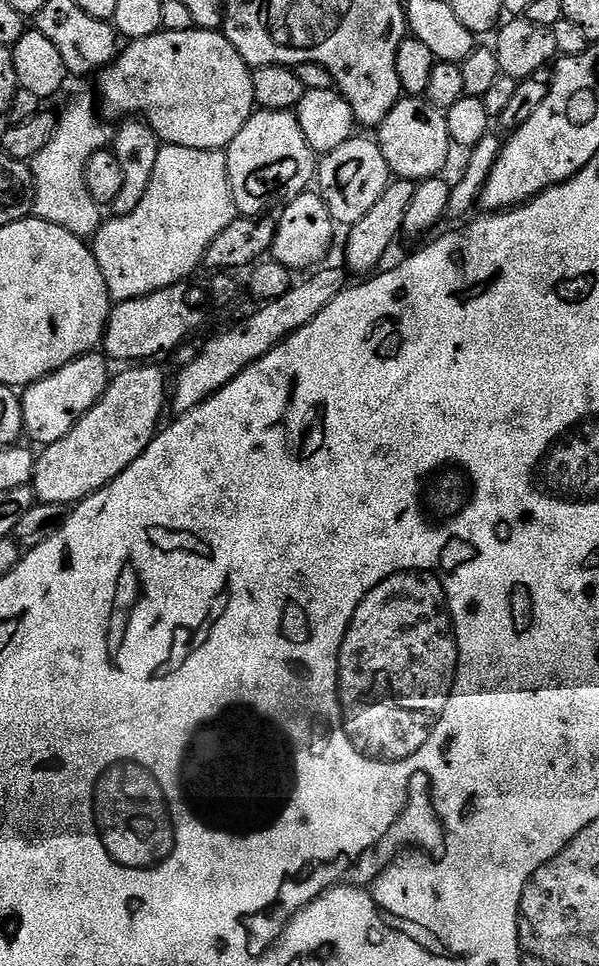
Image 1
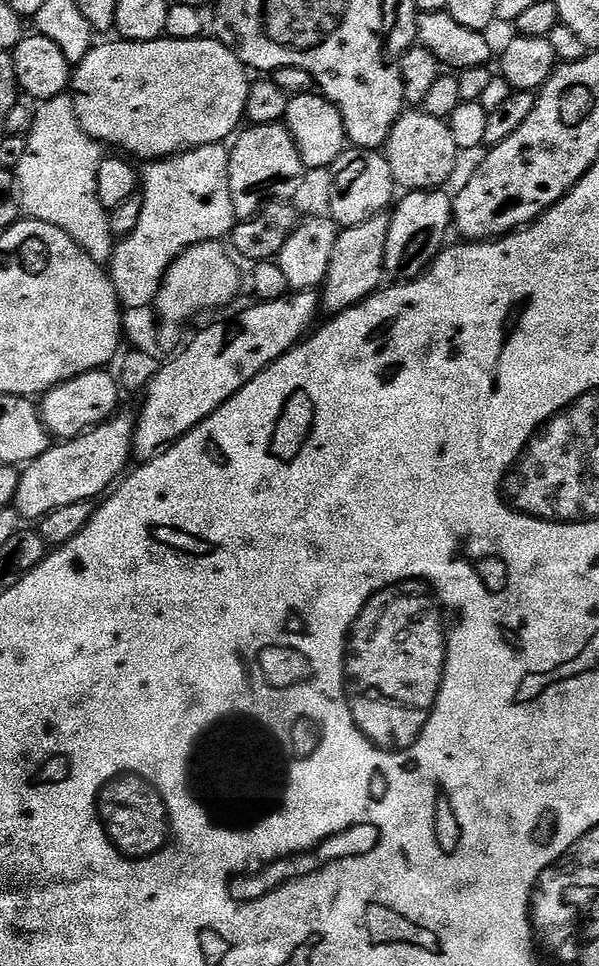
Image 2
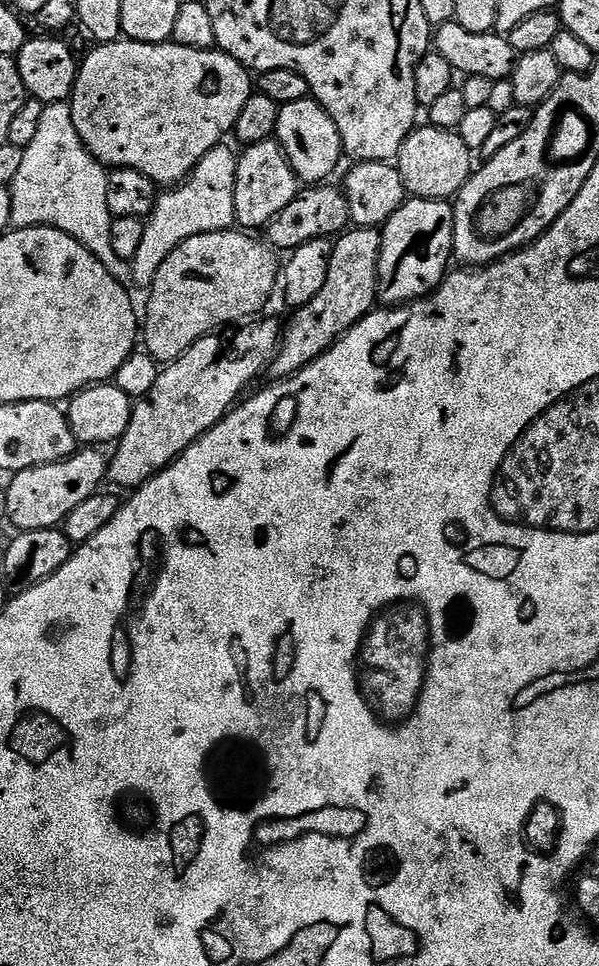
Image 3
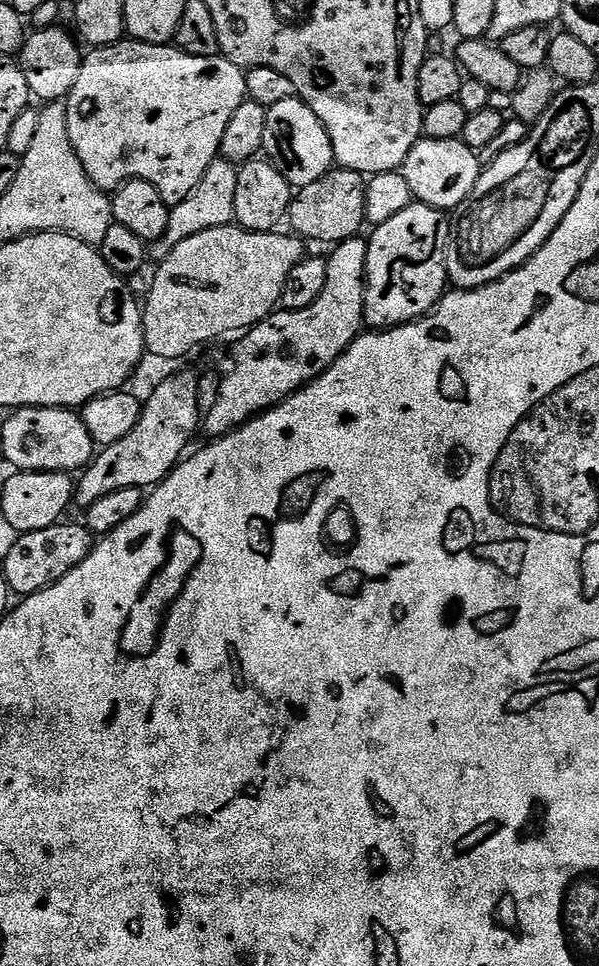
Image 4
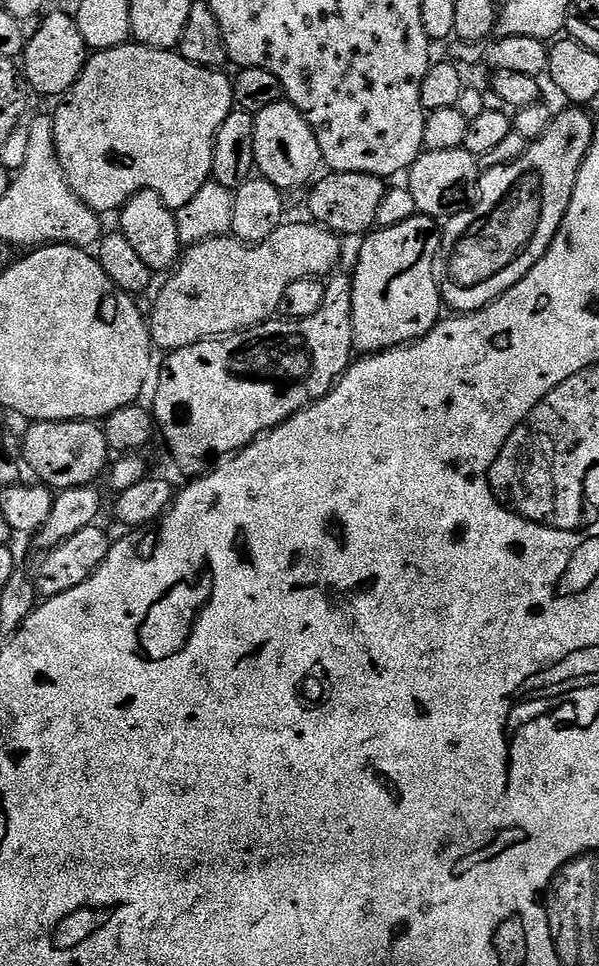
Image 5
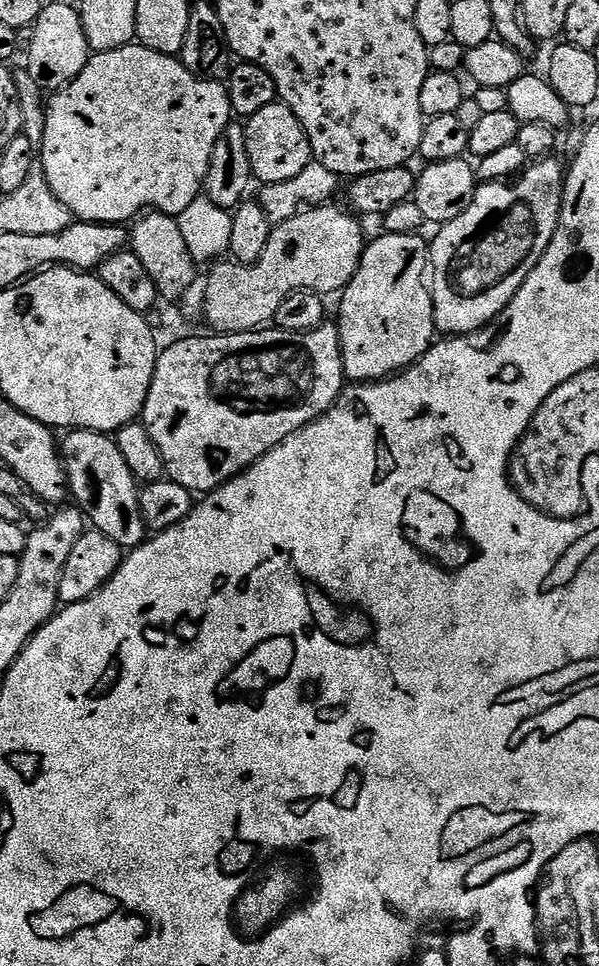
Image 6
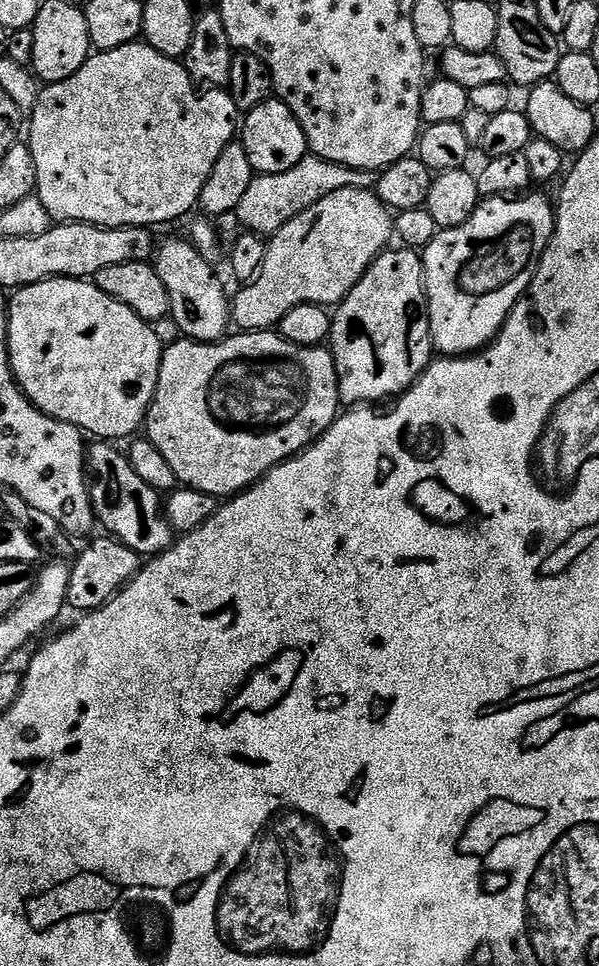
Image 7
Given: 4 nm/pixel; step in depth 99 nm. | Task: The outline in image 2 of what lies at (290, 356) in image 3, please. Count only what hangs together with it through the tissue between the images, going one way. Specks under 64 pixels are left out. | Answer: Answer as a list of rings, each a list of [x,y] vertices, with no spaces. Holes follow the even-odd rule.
[[[381,214],[338,234],[338,242],[334,242],[334,258],[330,258],[330,270],[322,285],[322,308],[325,313],[345,312],[380,291],[386,280],[384,259],[391,222],[391,215]]]

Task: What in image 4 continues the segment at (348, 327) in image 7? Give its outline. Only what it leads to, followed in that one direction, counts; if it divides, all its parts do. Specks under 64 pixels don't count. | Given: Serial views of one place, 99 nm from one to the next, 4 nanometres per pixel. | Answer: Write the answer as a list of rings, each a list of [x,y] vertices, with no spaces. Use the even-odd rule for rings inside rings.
[[[419,202],[371,229],[364,275],[364,323],[369,329],[397,328],[432,311],[450,284],[446,254],[451,229],[447,211]]]

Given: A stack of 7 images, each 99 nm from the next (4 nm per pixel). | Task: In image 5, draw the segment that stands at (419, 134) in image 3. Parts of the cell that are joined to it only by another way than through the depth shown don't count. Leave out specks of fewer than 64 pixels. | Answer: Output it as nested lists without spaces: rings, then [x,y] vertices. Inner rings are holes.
[[[463,147],[433,152],[424,150],[408,169],[406,186],[410,194],[414,194],[414,206],[419,215],[447,218],[469,207],[470,201],[477,195],[481,175],[477,157],[471,156]]]

